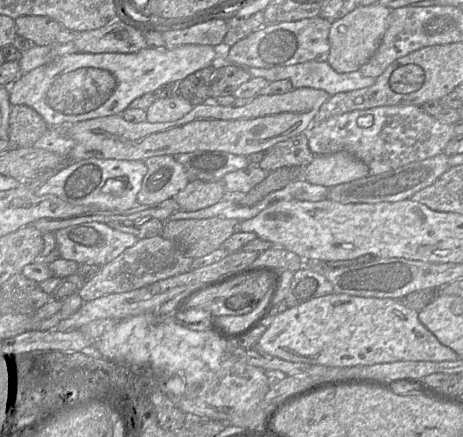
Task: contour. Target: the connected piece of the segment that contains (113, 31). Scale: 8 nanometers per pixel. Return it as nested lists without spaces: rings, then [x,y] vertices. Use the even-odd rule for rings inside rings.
[[[123,21],[113,22],[94,30],[79,33],[73,42],[80,53],[135,53],[147,48],[143,31]]]

